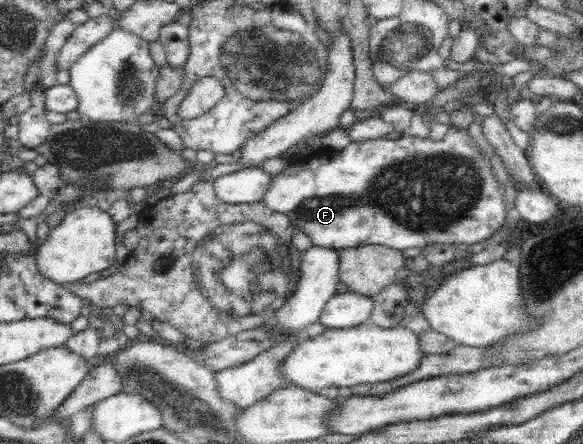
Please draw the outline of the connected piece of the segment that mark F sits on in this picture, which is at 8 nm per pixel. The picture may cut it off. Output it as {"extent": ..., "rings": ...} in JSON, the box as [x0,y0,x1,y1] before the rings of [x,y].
{"extent":[263,126,508,251],"rings":[[[451,126],[443,140],[437,140],[437,142],[433,142],[429,137],[422,139],[408,134],[405,134],[398,140],[387,140],[387,138],[382,137],[374,140],[363,140],[363,142],[352,141],[346,148],[335,152],[329,158],[315,156],[311,157],[310,161],[303,162],[303,164],[297,164],[297,166],[289,165],[280,174],[272,176],[271,184],[269,184],[270,188],[263,196],[263,202],[269,210],[289,217],[294,226],[297,226],[311,238],[313,246],[333,247],[337,251],[366,244],[379,244],[399,251],[415,247],[422,249],[427,244],[433,242],[472,245],[491,238],[506,222],[505,217],[508,213],[505,200],[503,200],[504,194],[502,194],[502,188],[500,188],[499,181],[497,180],[495,174],[492,172],[492,165],[488,162],[487,156],[482,153],[475,140],[471,138],[468,130]]]}

